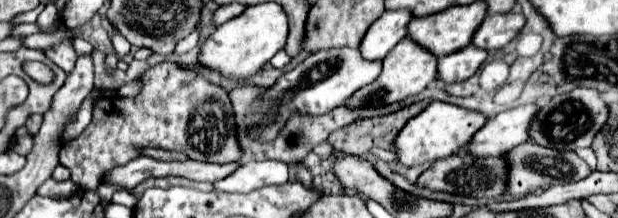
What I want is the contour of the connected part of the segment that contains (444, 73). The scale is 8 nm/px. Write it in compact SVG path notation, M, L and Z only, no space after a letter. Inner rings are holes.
M471 43L467 47L439 59L439 77L445 83L465 81L477 73L477 69L485 63L487 57L489 57L489 51L485 51L477 45L473 47L473 43Z

